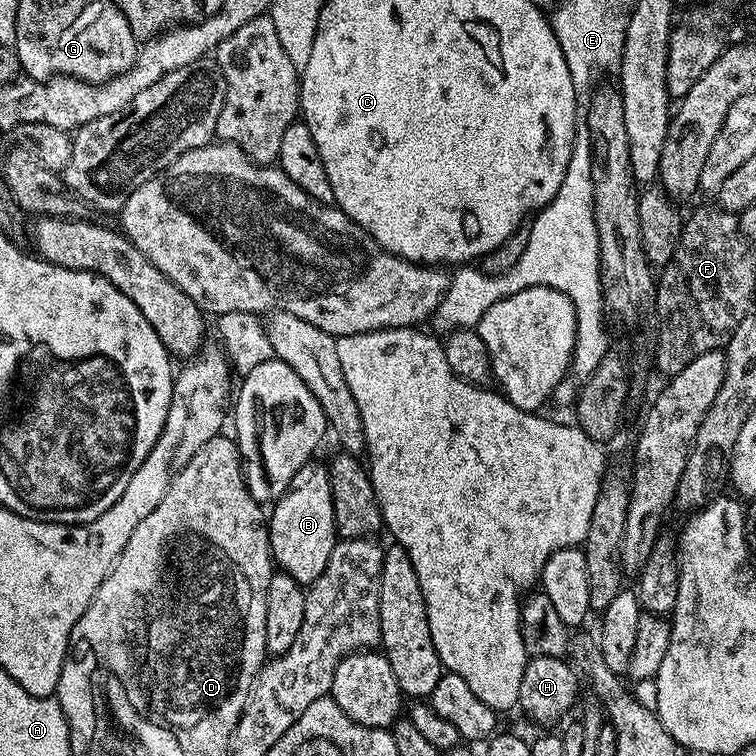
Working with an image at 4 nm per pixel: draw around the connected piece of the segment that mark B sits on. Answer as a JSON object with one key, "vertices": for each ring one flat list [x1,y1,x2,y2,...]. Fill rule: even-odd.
{"vertices":[[309,462,304,464,302,470,298,470,298,474,294,474,288,489,281,496,275,497,273,504,276,505,273,506,272,512,270,508,270,515,266,520,268,541,270,542,270,550,272,551,275,567,279,571,290,574,290,578,294,578,299,584,305,586,312,585,322,574,322,570,326,570,326,562,330,562,330,554,338,542,328,469,323,463,316,463]]}

